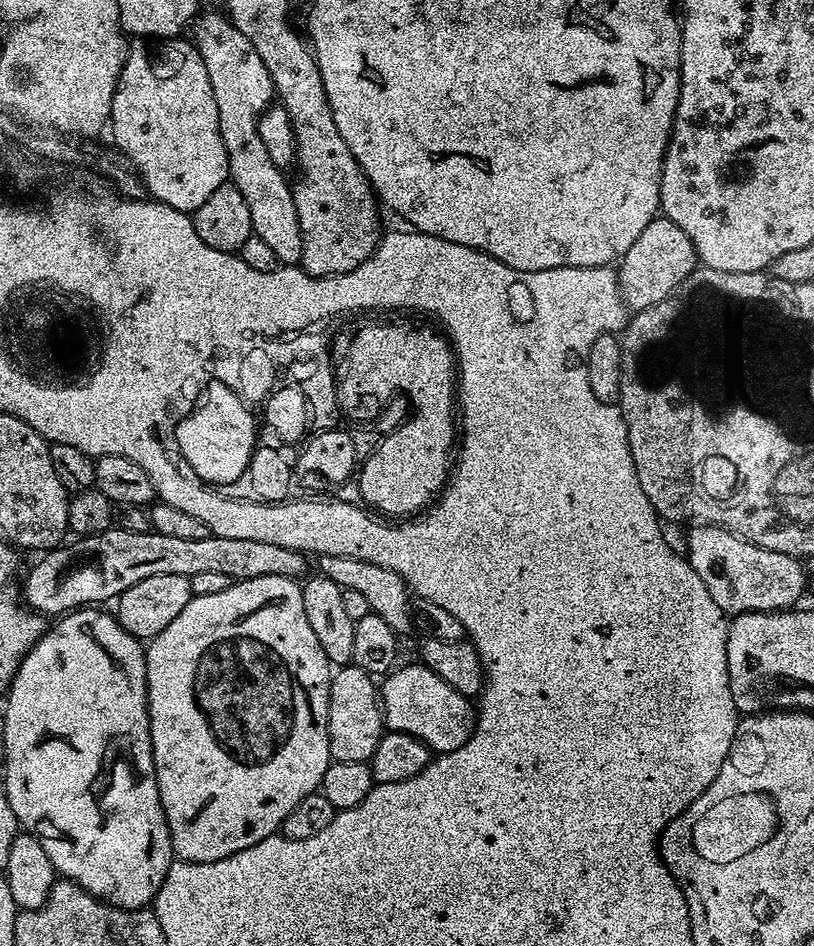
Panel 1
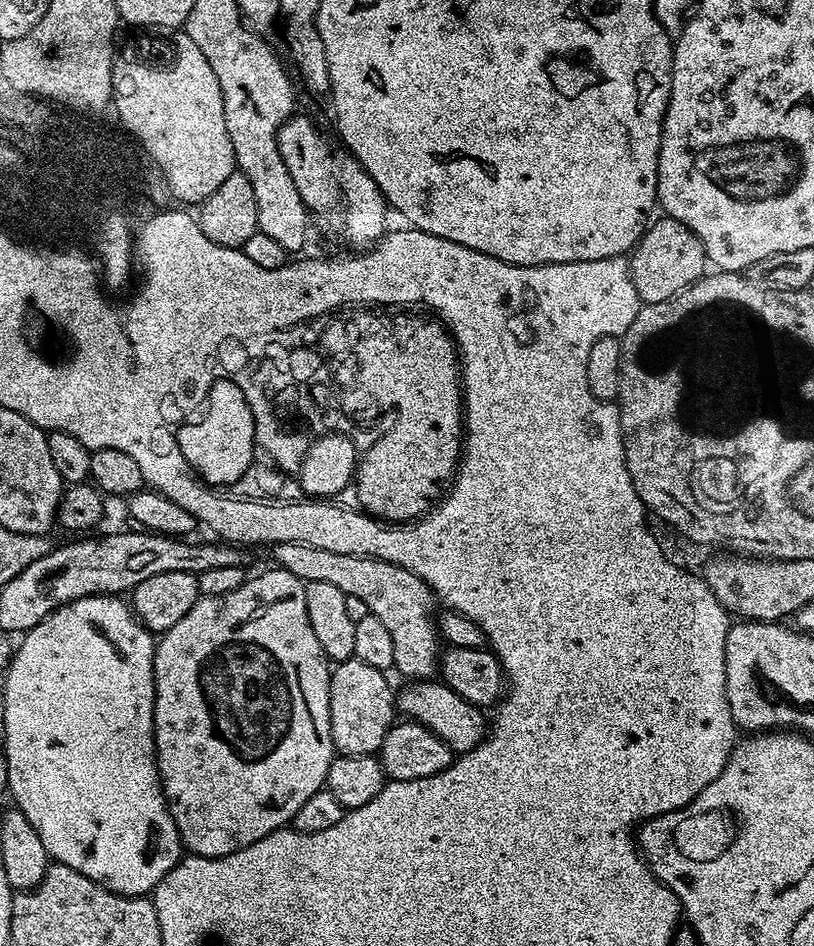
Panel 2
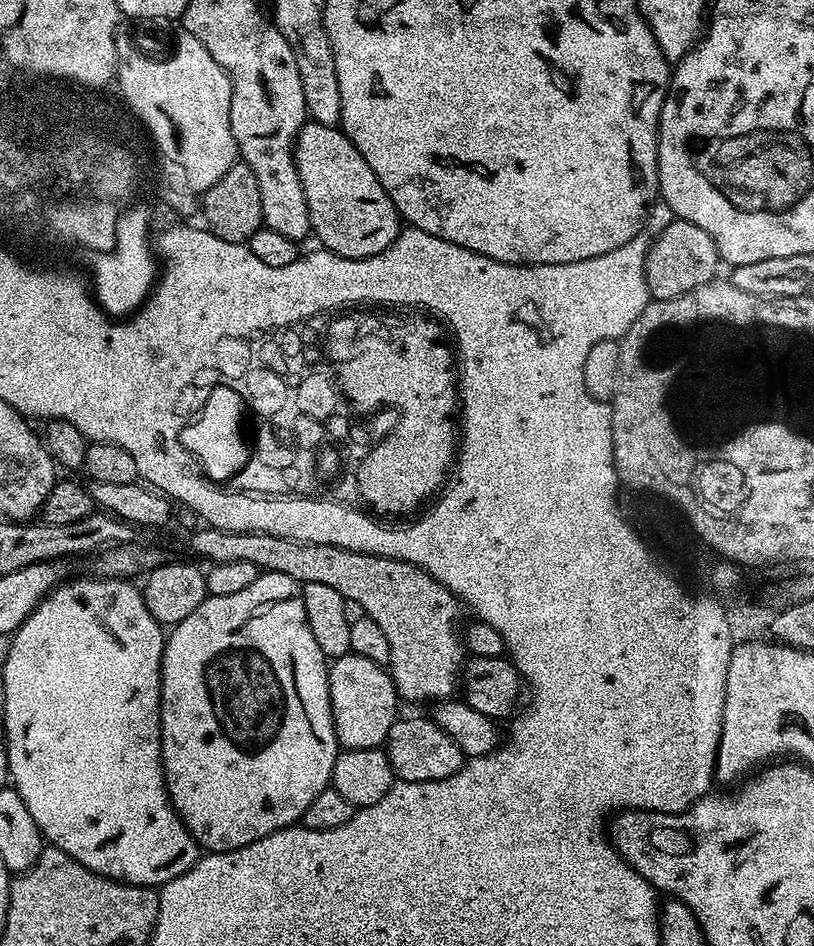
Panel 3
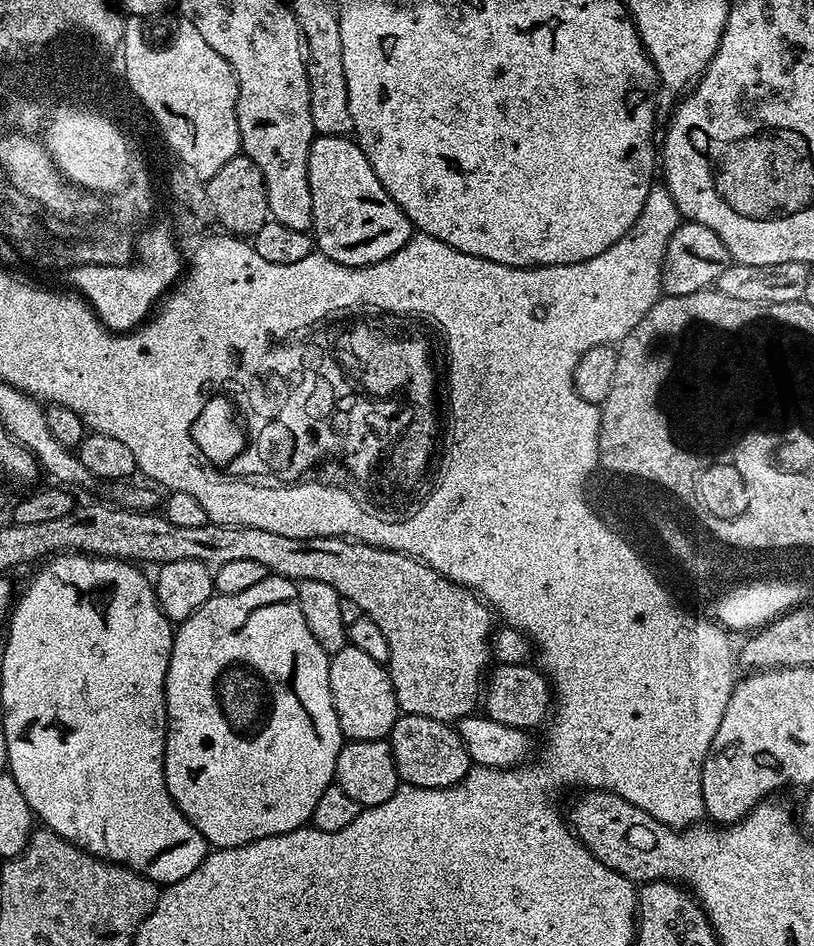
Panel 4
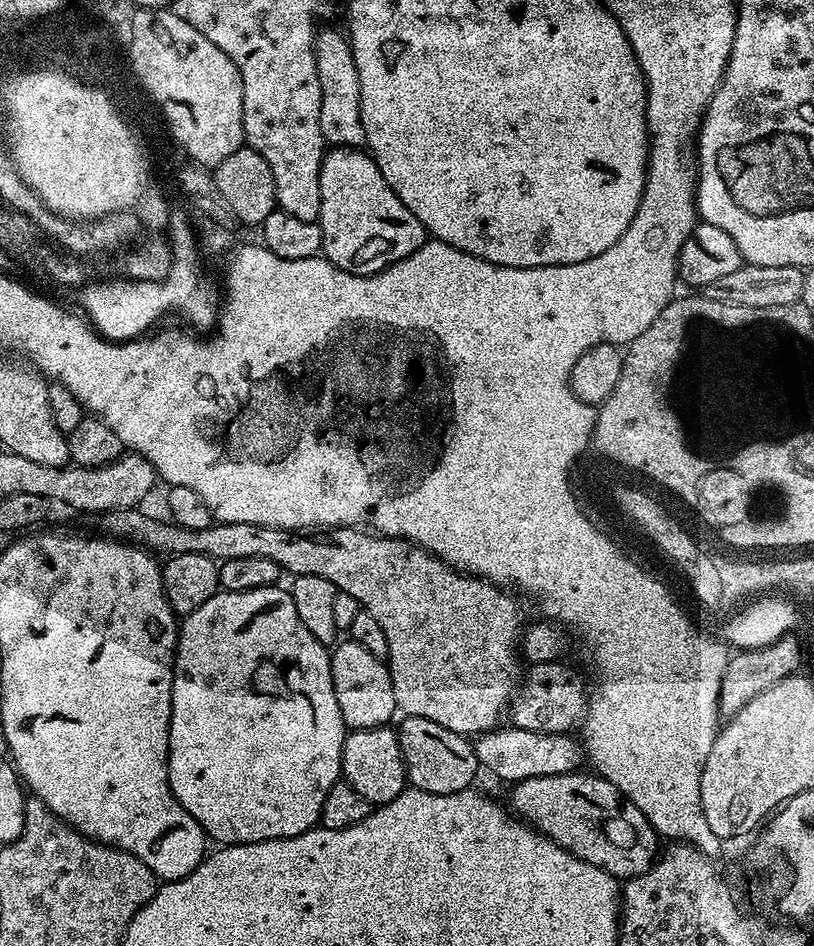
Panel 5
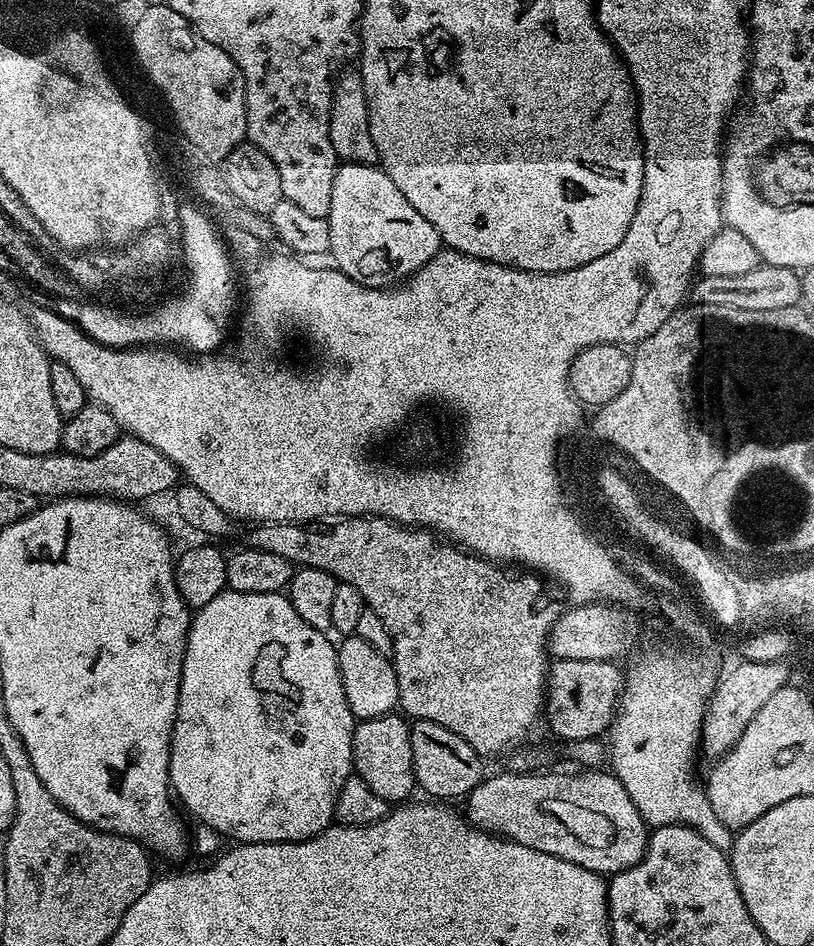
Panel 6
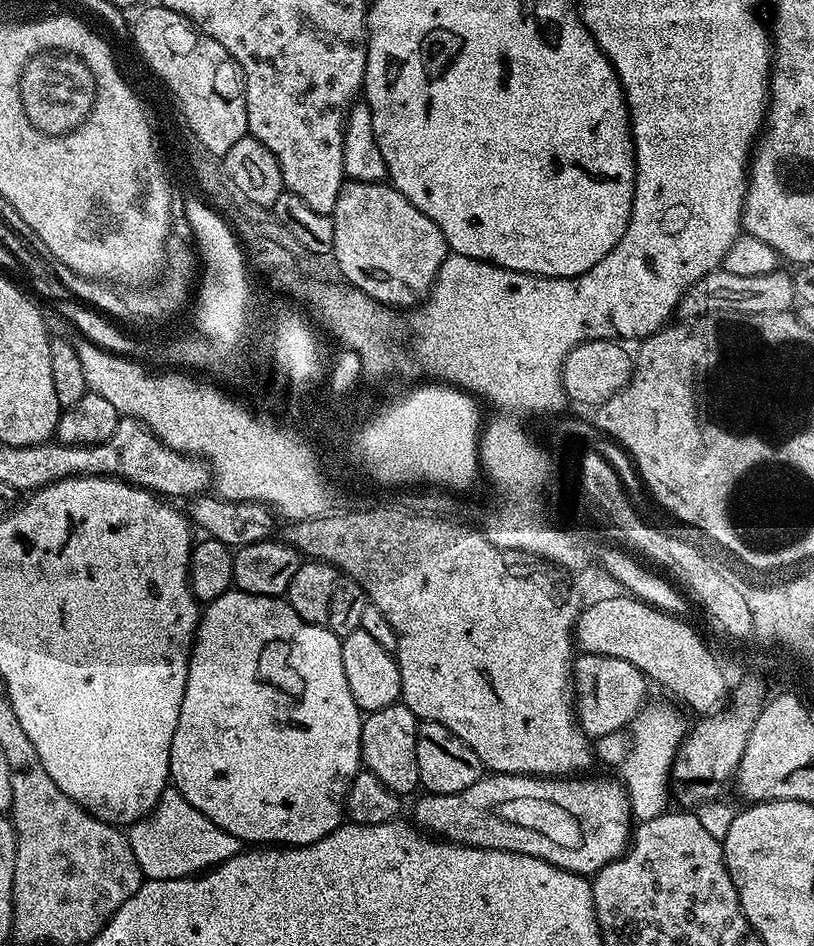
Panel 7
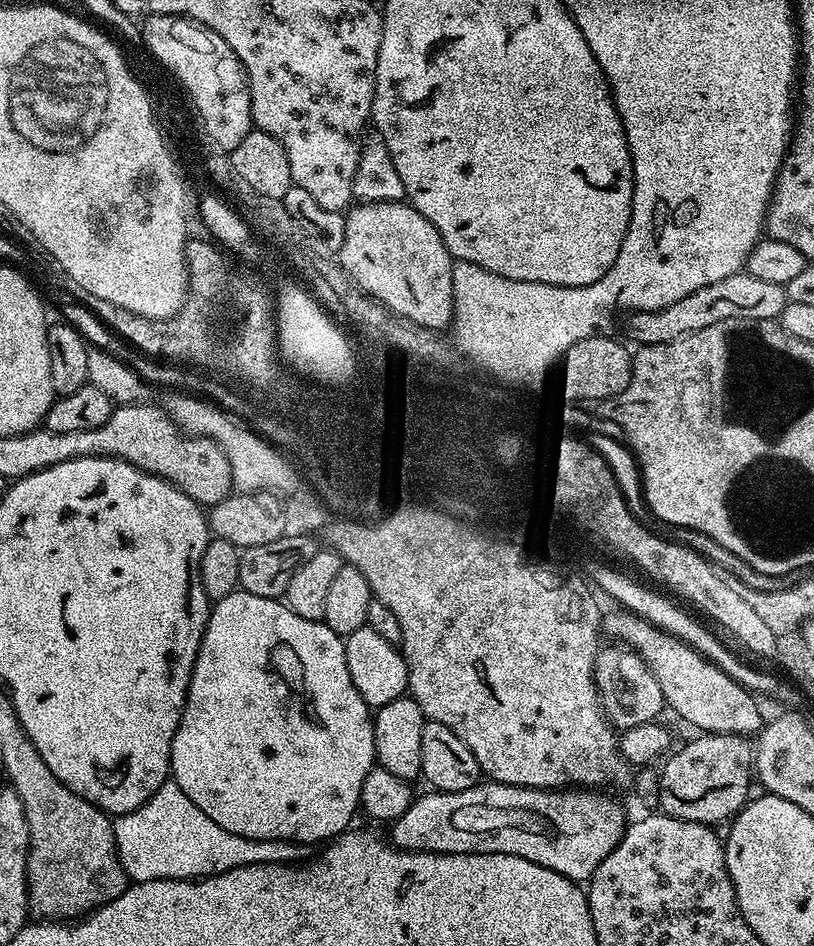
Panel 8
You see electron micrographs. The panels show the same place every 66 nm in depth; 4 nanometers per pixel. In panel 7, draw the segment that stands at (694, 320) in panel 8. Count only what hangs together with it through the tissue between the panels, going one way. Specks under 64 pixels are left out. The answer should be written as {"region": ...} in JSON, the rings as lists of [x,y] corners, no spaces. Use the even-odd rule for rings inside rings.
{"region":[[[723,270],[707,272],[694,286],[682,294],[678,316],[681,321],[696,320],[712,312],[749,312],[750,314],[778,314],[792,312],[797,303],[794,282],[789,273],[777,270],[770,274],[730,274]]]}

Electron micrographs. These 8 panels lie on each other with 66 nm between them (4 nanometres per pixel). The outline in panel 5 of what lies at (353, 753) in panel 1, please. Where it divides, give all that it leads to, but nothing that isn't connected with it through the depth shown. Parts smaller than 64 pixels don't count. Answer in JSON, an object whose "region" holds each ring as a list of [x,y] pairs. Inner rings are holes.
{"region":[[[347,638],[341,639],[331,649],[332,681],[334,682],[334,698],[338,698],[338,710],[342,710],[342,718],[349,729],[382,728],[389,723],[398,709],[394,702],[394,686],[388,673],[385,661],[374,658],[370,650],[358,646],[358,642]]]}

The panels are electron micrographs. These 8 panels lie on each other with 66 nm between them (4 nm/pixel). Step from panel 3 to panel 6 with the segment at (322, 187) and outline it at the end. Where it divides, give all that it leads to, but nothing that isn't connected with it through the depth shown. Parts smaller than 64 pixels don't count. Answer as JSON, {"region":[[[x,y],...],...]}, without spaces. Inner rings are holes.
{"region":[[[341,163],[334,174],[334,188],[330,190],[330,214],[327,218],[330,226],[331,263],[351,280],[364,284],[368,288],[387,288],[399,285],[413,276],[419,268],[426,266],[442,250],[442,241],[438,230],[406,202],[406,197],[394,182],[385,174],[383,168],[373,164]]]}

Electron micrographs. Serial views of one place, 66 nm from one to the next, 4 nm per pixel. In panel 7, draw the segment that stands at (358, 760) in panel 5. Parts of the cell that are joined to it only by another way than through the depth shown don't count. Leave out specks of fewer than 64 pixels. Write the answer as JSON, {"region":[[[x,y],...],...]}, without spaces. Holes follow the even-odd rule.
{"region":[[[403,702],[386,706],[377,712],[370,712],[364,716],[362,726],[362,754],[363,767],[381,779],[384,785],[401,798],[407,798],[415,788],[421,787],[418,774],[418,738],[416,716]]]}

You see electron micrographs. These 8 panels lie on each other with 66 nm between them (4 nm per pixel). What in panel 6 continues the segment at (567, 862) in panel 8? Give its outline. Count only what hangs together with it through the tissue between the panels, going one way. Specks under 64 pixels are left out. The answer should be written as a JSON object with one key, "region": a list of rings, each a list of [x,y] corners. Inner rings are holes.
{"region":[[[504,770],[501,776],[489,775],[481,780],[479,786],[469,792],[466,797],[468,803],[468,812],[466,816],[469,821],[474,822],[475,827],[481,832],[490,832],[493,836],[498,836],[506,840],[513,840],[522,846],[530,846],[534,850],[542,850],[546,854],[550,854],[554,858],[562,858],[574,862],[578,866],[587,868],[591,872],[597,871],[601,874],[615,874],[622,868],[629,868],[637,864],[644,857],[644,852],[648,848],[649,829],[644,829],[646,823],[645,817],[637,808],[635,801],[626,794],[626,786],[622,786],[622,782],[618,782],[618,778],[612,775],[608,770],[572,770],[576,772],[544,772],[541,776],[537,774],[517,774],[511,770]]]}

